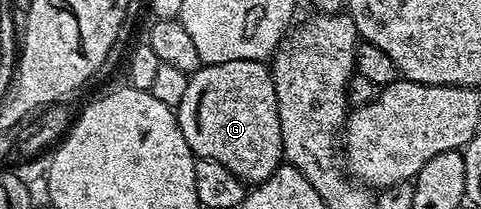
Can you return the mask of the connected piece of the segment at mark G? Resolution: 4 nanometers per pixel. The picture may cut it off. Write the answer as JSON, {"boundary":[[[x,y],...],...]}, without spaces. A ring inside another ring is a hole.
{"boundary":[[[235,60],[199,67],[189,75],[186,94],[175,113],[192,155],[222,162],[245,185],[261,184],[284,160],[272,70],[265,61]]]}

